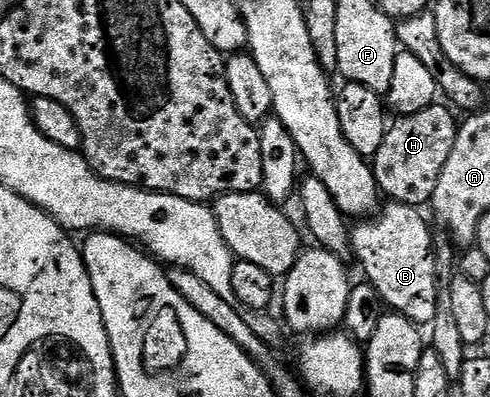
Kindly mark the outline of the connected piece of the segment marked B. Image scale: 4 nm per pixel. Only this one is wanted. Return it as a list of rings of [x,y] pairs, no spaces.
[[[398,201],[386,204],[372,219],[365,219],[361,225],[352,230],[351,253],[361,264],[361,269],[366,273],[368,284],[379,291],[386,306],[394,313],[402,313],[411,319],[418,327],[432,326],[437,310],[439,286],[437,284],[437,255],[435,252],[435,233],[429,230],[425,217],[416,205],[404,205]]]

